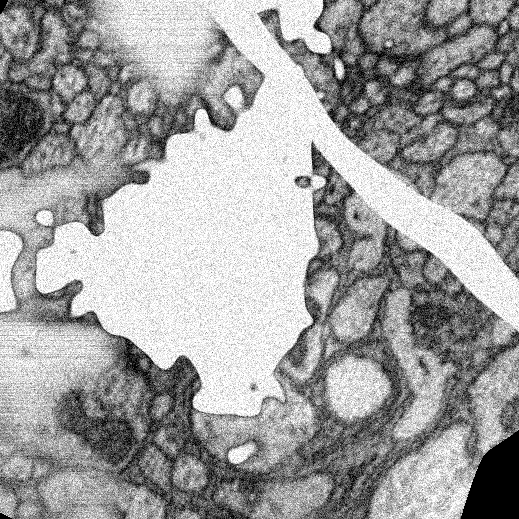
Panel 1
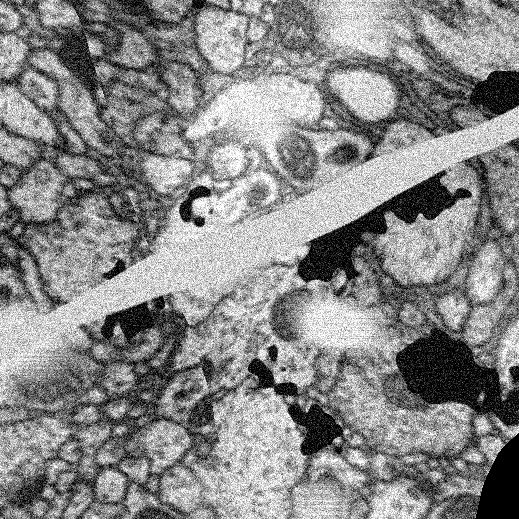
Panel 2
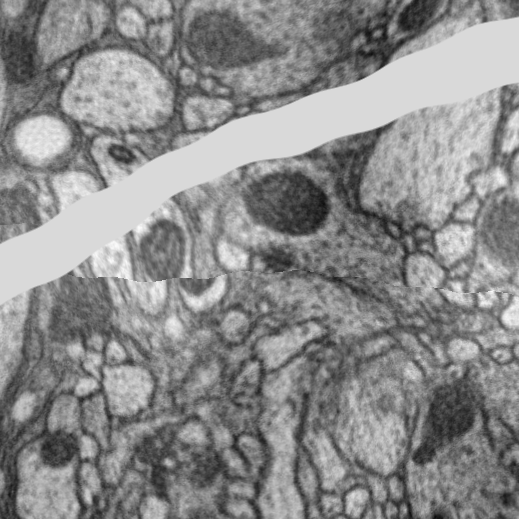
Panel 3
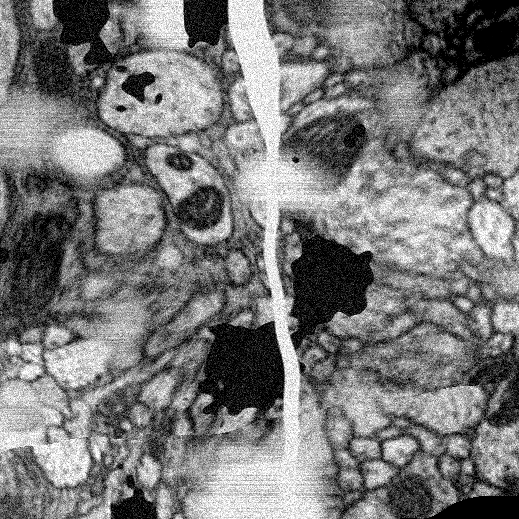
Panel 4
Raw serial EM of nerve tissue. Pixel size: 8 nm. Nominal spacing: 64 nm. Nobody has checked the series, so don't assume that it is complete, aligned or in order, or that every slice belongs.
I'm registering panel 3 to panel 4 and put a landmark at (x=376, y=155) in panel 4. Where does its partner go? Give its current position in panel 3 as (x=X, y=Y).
(x=339, y=208)

